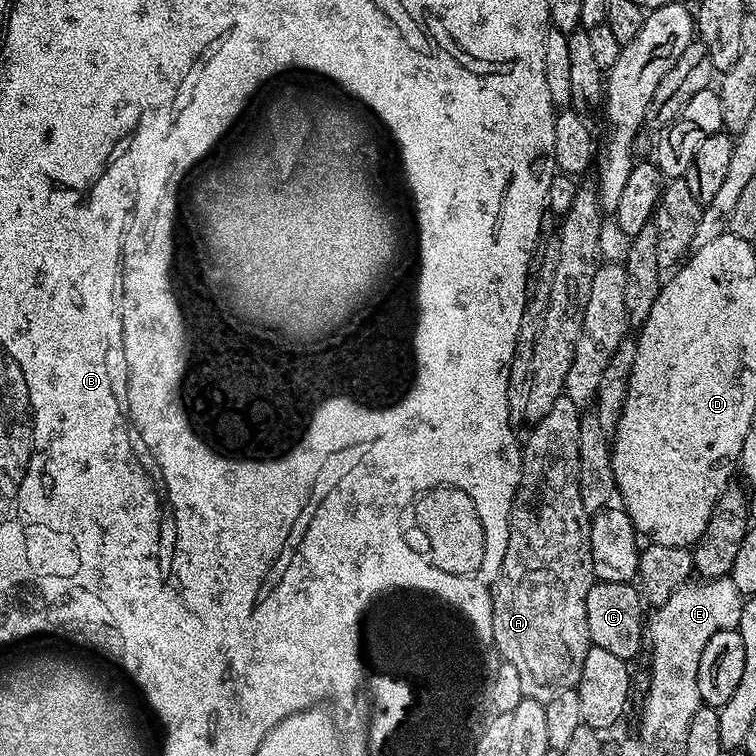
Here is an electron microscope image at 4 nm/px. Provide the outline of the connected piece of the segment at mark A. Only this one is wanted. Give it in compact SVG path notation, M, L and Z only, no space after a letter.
M562 395L554 402L554 406L550 406L550 411L546 413L546 418L535 421L531 425L532 433L528 436L528 441L525 439L522 444L522 455L518 460L518 467L520 470L520 484L516 487L516 497L512 499L512 509L510 510L510 518L508 519L508 540L504 542L506 546L506 558L502 558L502 566L498 569L494 576L494 591L491 593L490 606L492 606L492 627L490 627L490 633L493 636L495 651L500 651L498 654L500 660L510 662L510 666L515 666L518 670L518 675L522 677L522 690L525 697L533 700L539 700L541 702L547 702L554 694L558 694L562 690L567 688L575 688L576 683L582 678L582 662L586 662L586 654L590 647L590 641L588 638L588 627L586 626L586 594L590 594L590 586L596 580L594 574L594 566L592 565L592 559L590 558L590 526L592 521L590 519L590 513L586 510L586 507L582 504L582 494L578 494L578 430L580 429L580 418L582 415L581 405L570 402L568 396Z

